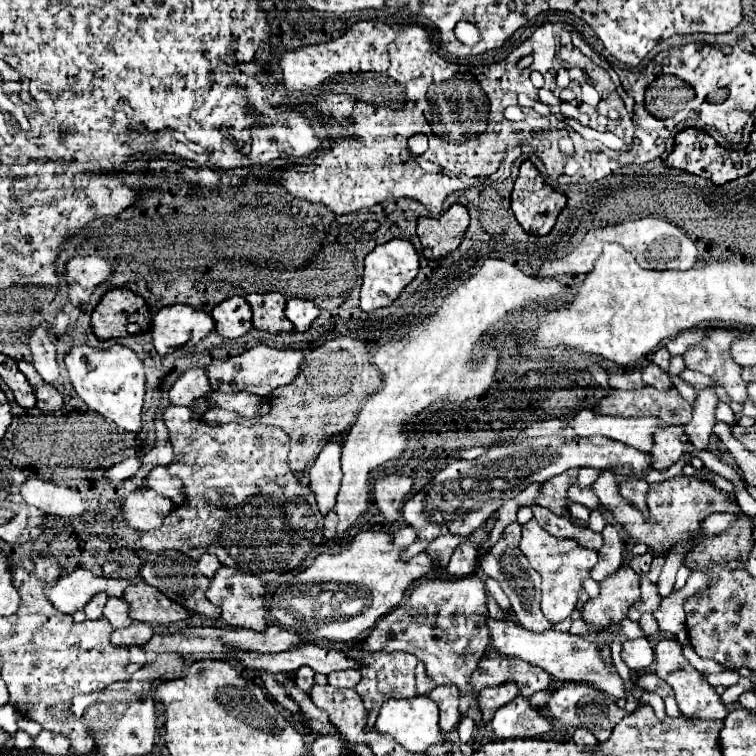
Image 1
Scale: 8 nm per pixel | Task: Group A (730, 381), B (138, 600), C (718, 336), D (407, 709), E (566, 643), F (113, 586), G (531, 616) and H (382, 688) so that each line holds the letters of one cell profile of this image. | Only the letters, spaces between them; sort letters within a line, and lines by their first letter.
A C
B
D
E
F
G
H

